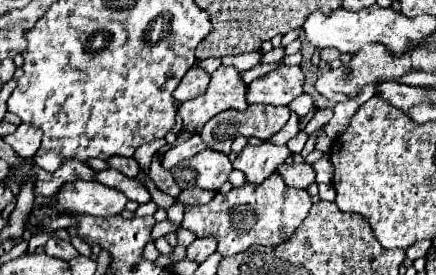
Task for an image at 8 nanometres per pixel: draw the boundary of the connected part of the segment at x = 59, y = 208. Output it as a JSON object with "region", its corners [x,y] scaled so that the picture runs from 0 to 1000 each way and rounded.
{"region":[[[179,655],[170,669],[151,669],[133,713],[124,713],[119,742],[106,749],[78,749],[69,785],[83,800],[115,793],[115,785],[138,785],[151,764],[174,764],[174,771],[202,771],[216,785],[252,793],[266,785],[284,764],[294,720],[252,676],[239,676],[216,655]]]}

